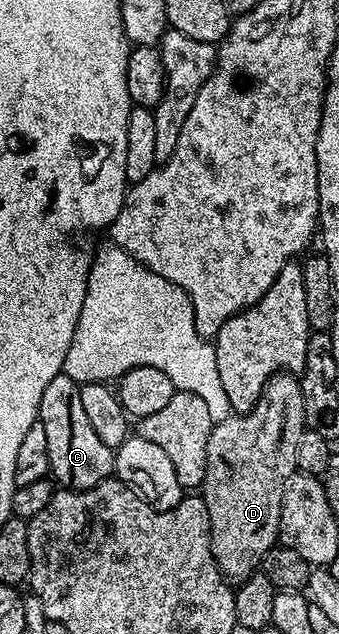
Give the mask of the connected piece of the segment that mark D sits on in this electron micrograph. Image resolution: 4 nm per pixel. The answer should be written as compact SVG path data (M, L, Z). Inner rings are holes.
M277 373L264 387L260 399L252 407L252 411L231 415L228 419L217 422L214 429L208 435L208 467L206 468L206 481L200 490L202 502L208 507L208 519L210 520L210 550L214 552L214 561L222 576L234 583L241 583L261 566L264 555L269 549L279 544L278 528L280 527L280 511L284 499L284 483L298 469L296 459L296 447L300 444L300 435L307 429L304 419L304 395L302 394L301 380L292 373Z

